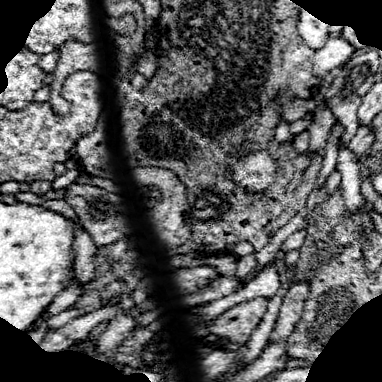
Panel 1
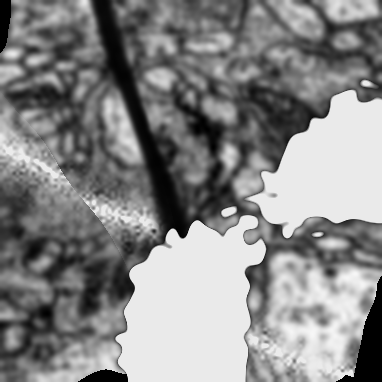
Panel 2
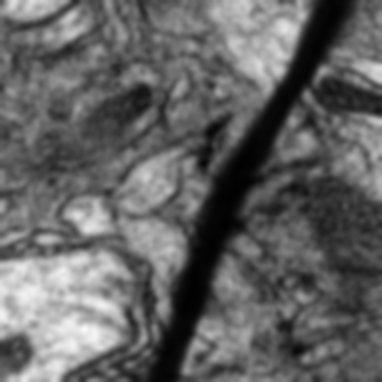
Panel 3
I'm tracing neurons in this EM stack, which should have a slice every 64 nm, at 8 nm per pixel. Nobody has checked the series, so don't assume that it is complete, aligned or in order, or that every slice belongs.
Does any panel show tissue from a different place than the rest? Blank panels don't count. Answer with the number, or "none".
none

